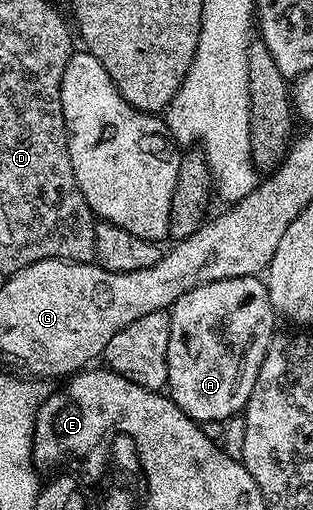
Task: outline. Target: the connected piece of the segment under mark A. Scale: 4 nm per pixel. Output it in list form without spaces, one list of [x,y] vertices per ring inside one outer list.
[[[259,276],[218,279],[192,289],[172,304],[170,310],[170,347],[168,348],[167,392],[172,402],[197,423],[224,421],[241,412],[254,391],[258,371],[270,347],[277,314],[270,303],[268,286]]]

